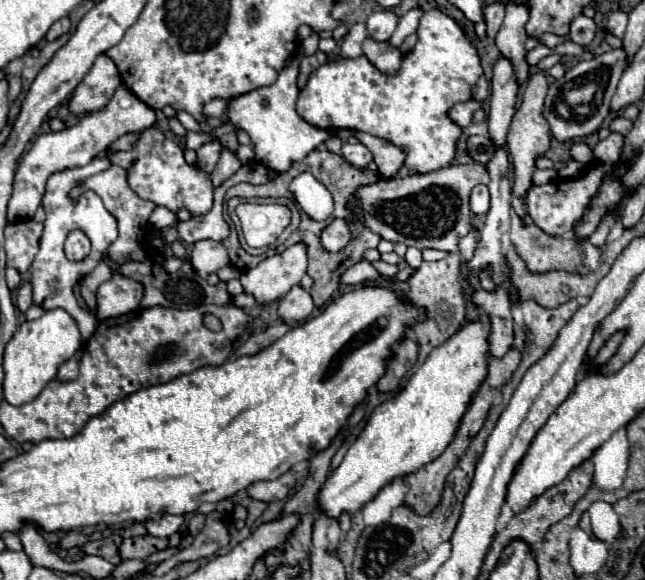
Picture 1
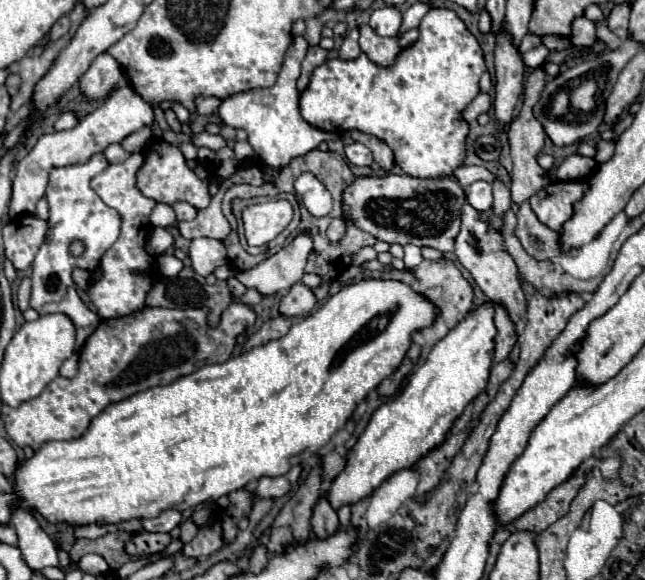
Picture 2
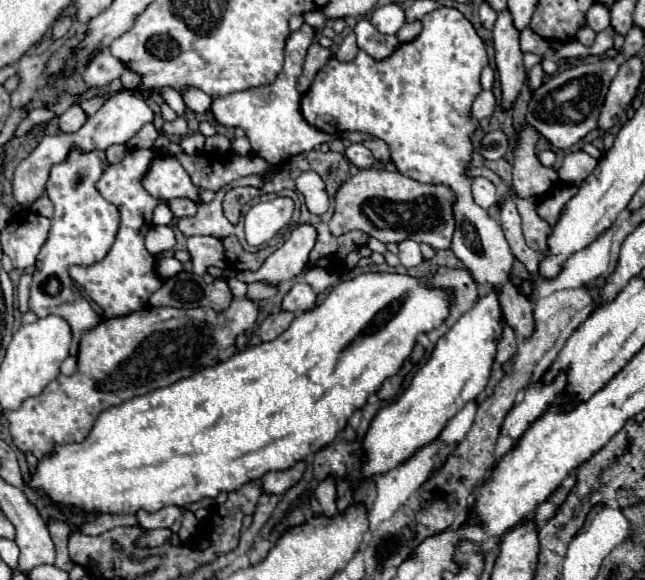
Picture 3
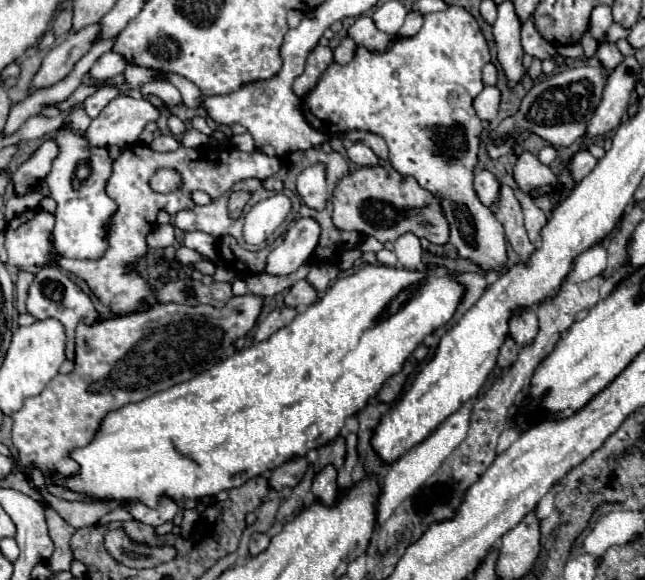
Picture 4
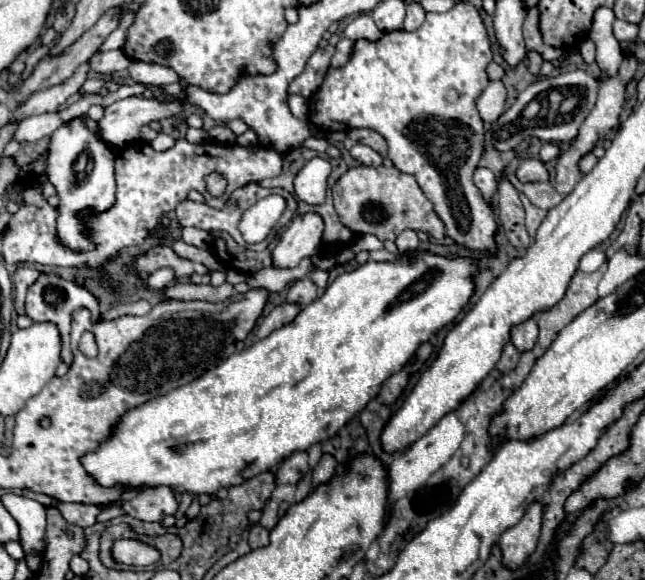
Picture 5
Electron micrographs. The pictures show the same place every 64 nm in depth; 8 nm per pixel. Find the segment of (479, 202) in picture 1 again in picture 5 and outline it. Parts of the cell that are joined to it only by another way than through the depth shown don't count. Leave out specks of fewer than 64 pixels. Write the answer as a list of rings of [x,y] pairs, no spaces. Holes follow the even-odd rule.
[[[476,168],[474,184],[478,186],[478,190],[482,192],[486,202],[492,200],[492,196],[496,194],[496,188],[498,188],[498,180],[496,180],[496,176],[488,168]]]

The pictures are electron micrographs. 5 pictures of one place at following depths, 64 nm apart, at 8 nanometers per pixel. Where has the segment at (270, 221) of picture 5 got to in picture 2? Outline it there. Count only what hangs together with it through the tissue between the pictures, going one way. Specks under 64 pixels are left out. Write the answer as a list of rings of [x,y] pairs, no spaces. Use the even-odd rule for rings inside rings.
[[[288,200],[254,204],[243,210],[242,220],[246,242],[250,246],[264,246],[290,224],[292,206]]]

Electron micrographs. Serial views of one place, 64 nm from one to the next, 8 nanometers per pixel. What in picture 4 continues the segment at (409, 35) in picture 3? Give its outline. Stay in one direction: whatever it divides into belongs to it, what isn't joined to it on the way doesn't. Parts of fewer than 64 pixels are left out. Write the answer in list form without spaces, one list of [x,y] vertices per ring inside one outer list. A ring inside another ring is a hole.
[[[408,12],[404,26],[398,30],[398,36],[400,36],[400,38],[410,38],[410,36],[414,36],[414,34],[422,28],[422,22],[424,22],[424,18],[422,18],[418,12]]]

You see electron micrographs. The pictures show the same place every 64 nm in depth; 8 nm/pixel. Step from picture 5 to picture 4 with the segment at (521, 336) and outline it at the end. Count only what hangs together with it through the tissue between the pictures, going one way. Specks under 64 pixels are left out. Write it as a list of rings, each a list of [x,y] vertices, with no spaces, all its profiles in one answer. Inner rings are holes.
[[[524,308],[518,310],[510,316],[510,336],[520,344],[526,346],[530,344],[536,334],[538,334],[538,318],[536,318],[536,310],[534,308]]]

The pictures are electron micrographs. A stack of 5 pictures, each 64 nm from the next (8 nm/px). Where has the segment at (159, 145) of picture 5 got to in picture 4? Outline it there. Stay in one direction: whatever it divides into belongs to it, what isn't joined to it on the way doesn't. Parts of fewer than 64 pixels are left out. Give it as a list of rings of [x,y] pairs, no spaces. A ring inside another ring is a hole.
[[[162,134],[162,136],[154,138],[154,142],[150,144],[150,148],[156,150],[156,152],[174,152],[178,146],[180,146],[178,140],[170,134]]]

